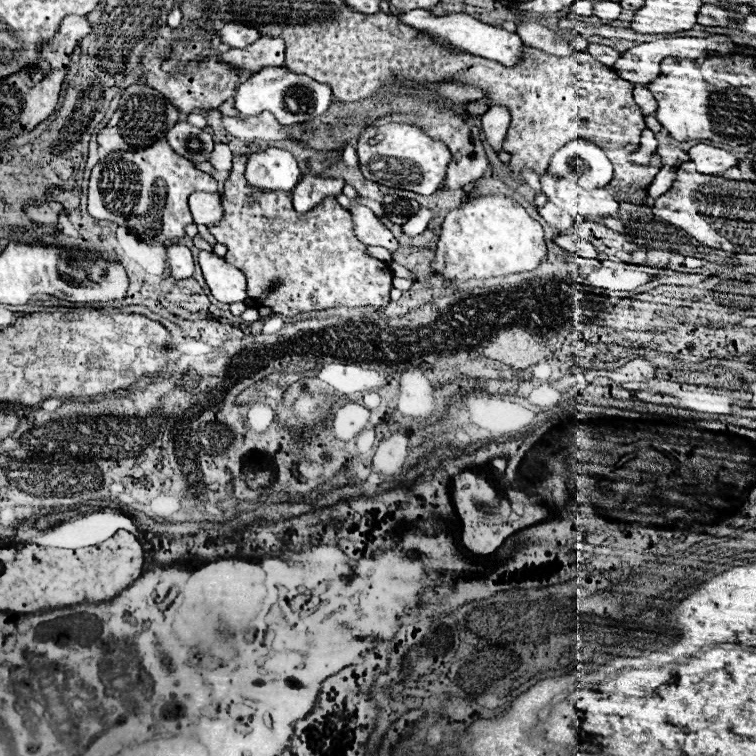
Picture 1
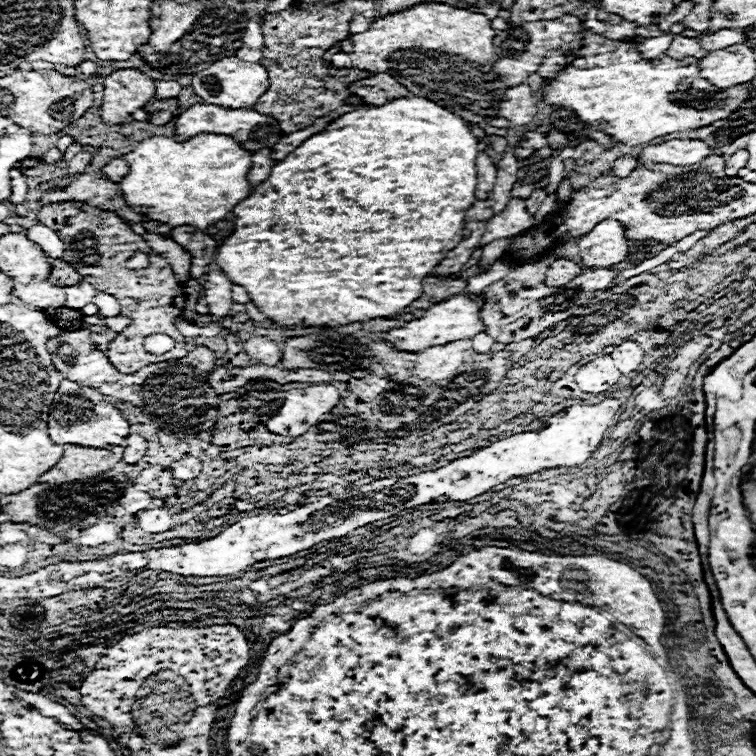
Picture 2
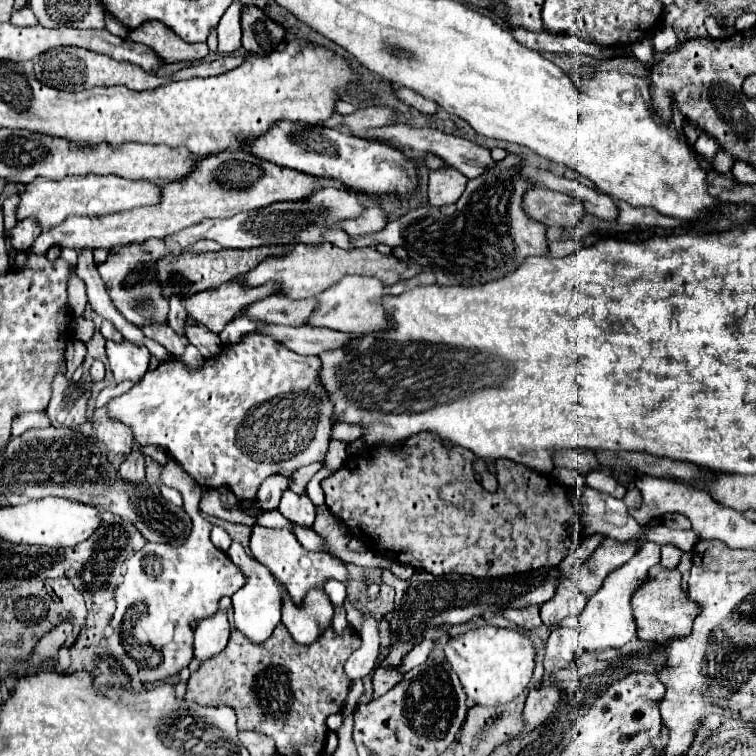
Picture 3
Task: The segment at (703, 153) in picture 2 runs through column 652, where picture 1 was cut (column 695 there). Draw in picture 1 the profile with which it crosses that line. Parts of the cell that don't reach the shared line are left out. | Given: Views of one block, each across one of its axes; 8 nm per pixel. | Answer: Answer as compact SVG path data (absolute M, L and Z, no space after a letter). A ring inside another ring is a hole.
M696 144L688 150L690 160L696 164L698 172L702 174L720 174L728 168L734 168L738 164L738 158L722 148L706 146L706 144Z

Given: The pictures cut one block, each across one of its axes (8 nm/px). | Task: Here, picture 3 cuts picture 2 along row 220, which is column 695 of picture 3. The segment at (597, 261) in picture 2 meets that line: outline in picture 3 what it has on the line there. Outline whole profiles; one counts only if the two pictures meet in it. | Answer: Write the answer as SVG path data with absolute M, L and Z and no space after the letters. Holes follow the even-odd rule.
M656 564L650 570L650 580L644 584L634 596L632 596L632 610L638 624L638 630L644 632L648 640L664 644L672 638L682 638L692 632L694 618L700 612L700 606L688 598L688 594L680 586L680 572L678 570L666 570L664 566Z

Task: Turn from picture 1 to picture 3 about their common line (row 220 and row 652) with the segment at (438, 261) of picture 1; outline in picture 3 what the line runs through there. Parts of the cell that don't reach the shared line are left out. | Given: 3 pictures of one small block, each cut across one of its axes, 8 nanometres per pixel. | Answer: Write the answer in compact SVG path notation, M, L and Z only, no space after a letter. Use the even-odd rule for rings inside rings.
M480 626L460 636L452 636L444 644L444 654L450 666L458 672L464 694L476 704L496 706L514 700L526 690L534 670L536 648L526 632L496 626Z

